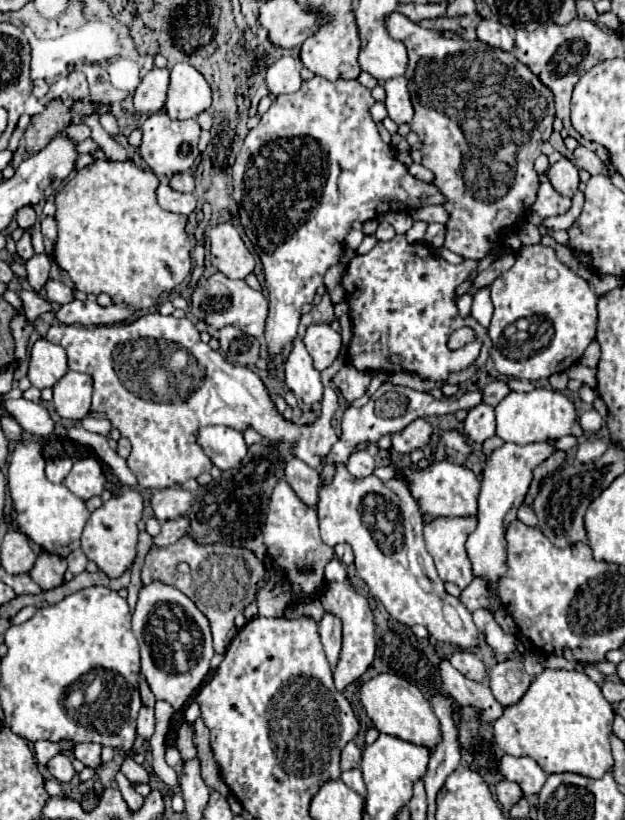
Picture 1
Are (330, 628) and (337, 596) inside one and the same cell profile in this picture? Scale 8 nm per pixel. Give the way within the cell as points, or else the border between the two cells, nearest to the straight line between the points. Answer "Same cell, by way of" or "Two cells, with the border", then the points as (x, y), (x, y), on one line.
Two cells, with the border (325, 613), (333, 615), (333, 617), (339, 618), (341, 622), (343, 640), (340, 661), (338, 662), (336, 669), (333, 669)

